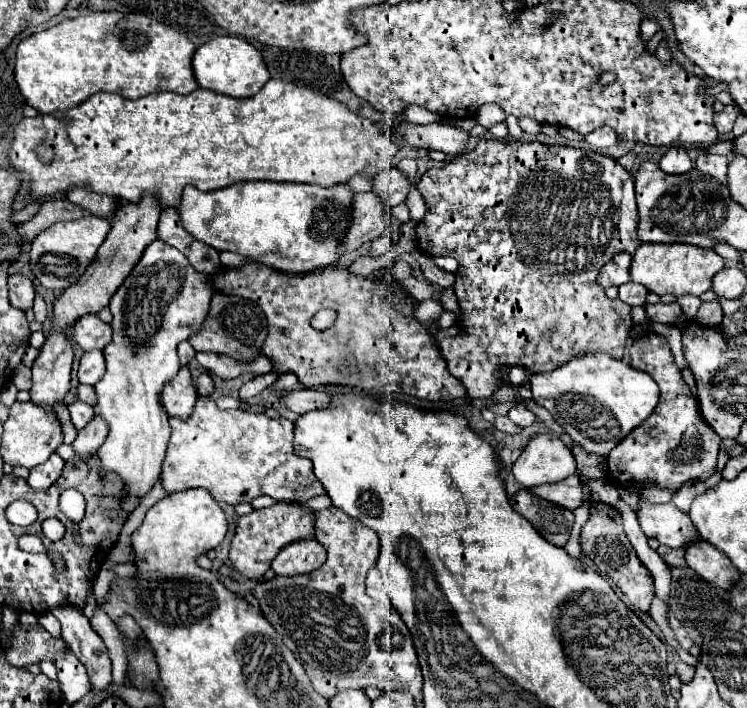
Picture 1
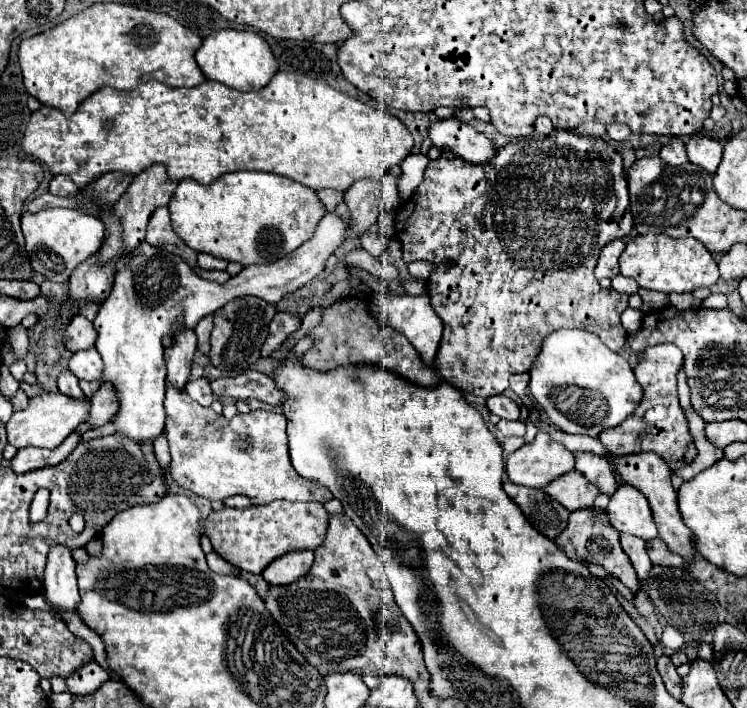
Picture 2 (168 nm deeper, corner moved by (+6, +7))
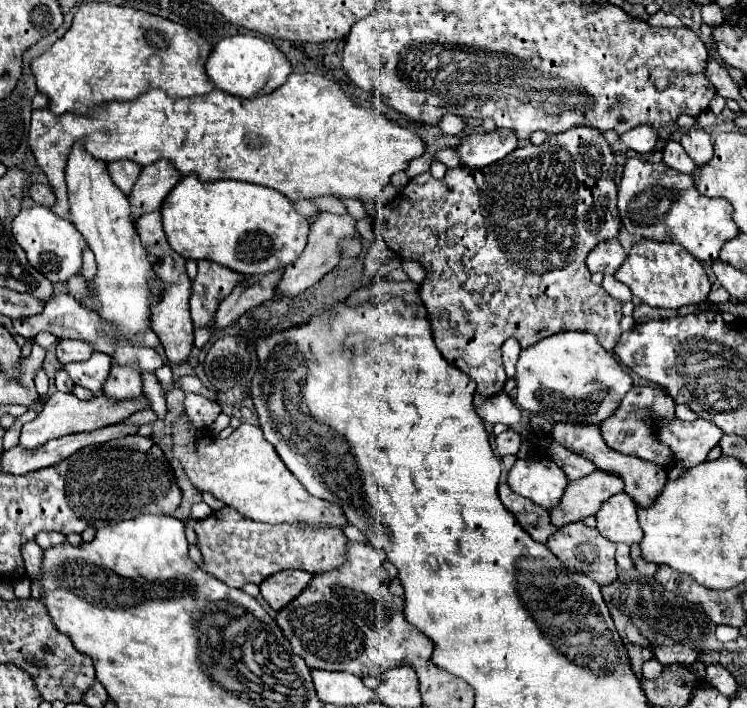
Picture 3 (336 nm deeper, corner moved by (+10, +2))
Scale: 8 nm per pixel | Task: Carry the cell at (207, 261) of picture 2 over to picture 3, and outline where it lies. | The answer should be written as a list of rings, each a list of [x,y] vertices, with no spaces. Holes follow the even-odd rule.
[[[198,261],[198,275],[192,281],[190,313],[194,327],[212,323],[216,307],[232,293],[242,275],[212,261]]]

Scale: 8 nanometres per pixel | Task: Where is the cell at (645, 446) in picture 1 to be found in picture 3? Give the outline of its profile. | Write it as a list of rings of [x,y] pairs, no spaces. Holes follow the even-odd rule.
[[[632,387],[628,391],[628,395],[622,399],[620,409],[612,415],[612,419],[606,419],[600,425],[602,437],[606,441],[606,445],[618,453],[624,455],[634,455],[646,461],[652,461],[660,467],[674,467],[676,457],[672,453],[670,447],[666,447],[664,443],[660,443],[658,439],[658,427],[656,419],[674,419],[674,399],[664,391],[664,389],[656,389],[656,387]]]

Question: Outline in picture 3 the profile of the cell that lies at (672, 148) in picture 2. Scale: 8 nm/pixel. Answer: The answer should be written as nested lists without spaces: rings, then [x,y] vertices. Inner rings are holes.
[[[670,139],[670,141],[666,143],[666,147],[662,149],[662,161],[664,161],[668,167],[680,171],[680,173],[692,173],[692,171],[694,171],[692,159],[686,155],[684,147],[682,147],[676,139]]]

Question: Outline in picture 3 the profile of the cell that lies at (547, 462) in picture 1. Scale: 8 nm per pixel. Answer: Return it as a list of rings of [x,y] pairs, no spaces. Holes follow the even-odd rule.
[[[544,455],[518,459],[508,471],[508,487],[546,509],[552,509],[558,503],[566,485],[568,479],[564,471]]]

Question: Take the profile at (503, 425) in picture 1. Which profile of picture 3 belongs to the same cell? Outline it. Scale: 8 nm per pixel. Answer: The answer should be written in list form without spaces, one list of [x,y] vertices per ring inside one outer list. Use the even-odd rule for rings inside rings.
[[[506,429],[500,435],[496,435],[496,449],[500,455],[516,455],[520,445],[522,445],[522,439],[514,429]]]

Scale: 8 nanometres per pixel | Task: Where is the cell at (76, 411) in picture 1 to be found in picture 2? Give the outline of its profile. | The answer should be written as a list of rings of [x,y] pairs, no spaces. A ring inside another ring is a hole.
[[[62,370],[58,376],[58,388],[62,394],[68,394],[72,398],[82,398],[84,392],[78,386],[78,378],[70,370]]]

